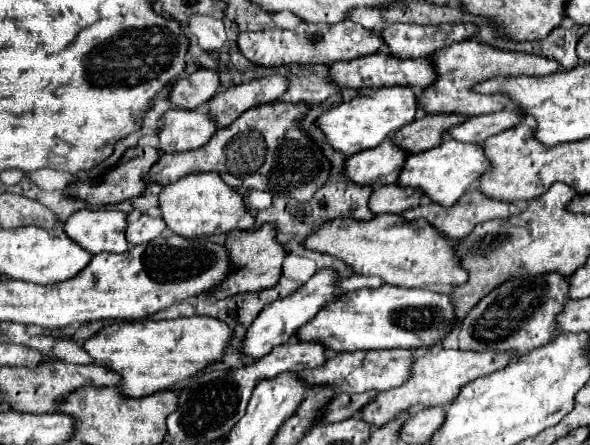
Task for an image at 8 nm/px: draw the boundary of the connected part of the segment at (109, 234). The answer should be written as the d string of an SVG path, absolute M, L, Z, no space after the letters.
M80 209L68 223L64 223L66 235L78 243L90 255L96 253L124 253L128 251L128 241L124 235L126 213L120 211L94 211Z

